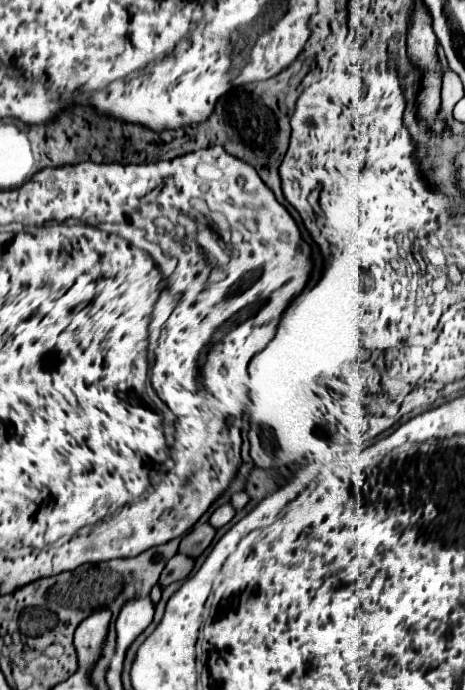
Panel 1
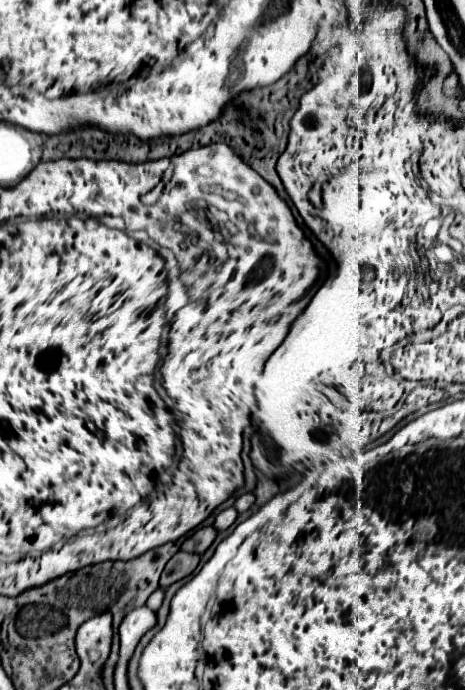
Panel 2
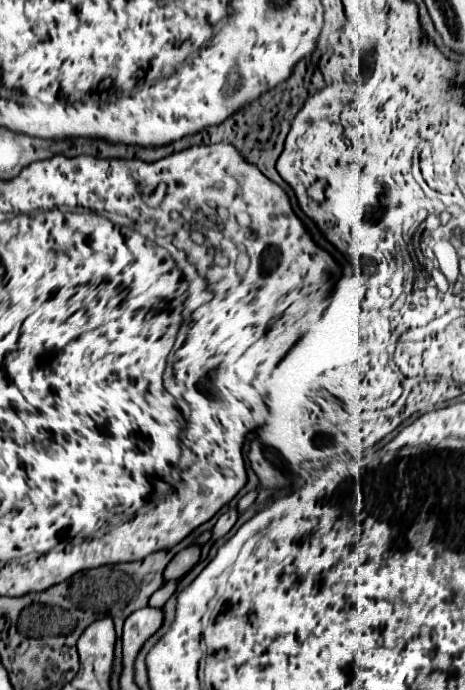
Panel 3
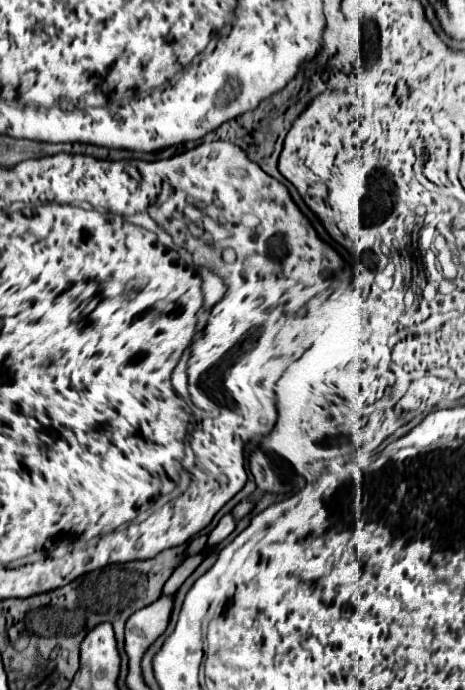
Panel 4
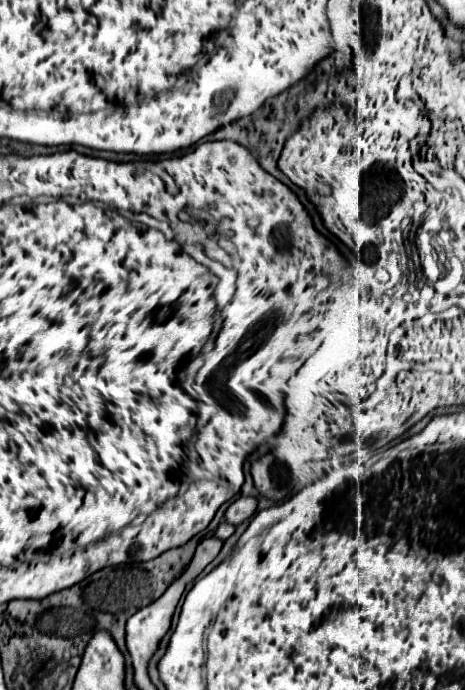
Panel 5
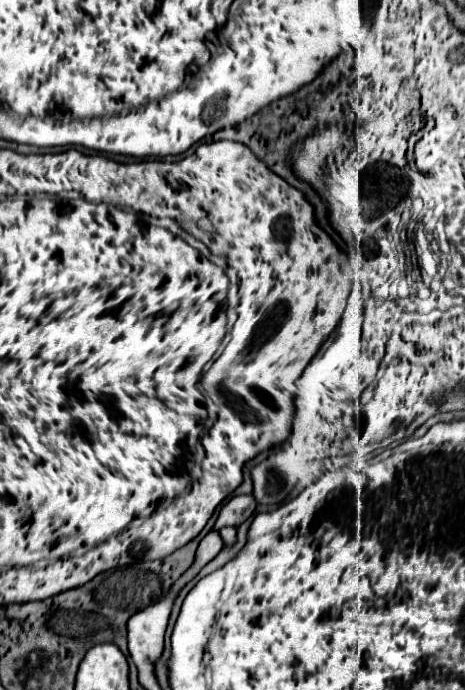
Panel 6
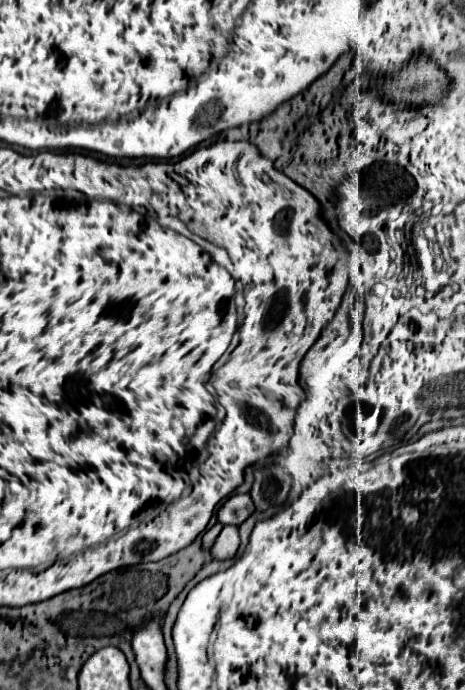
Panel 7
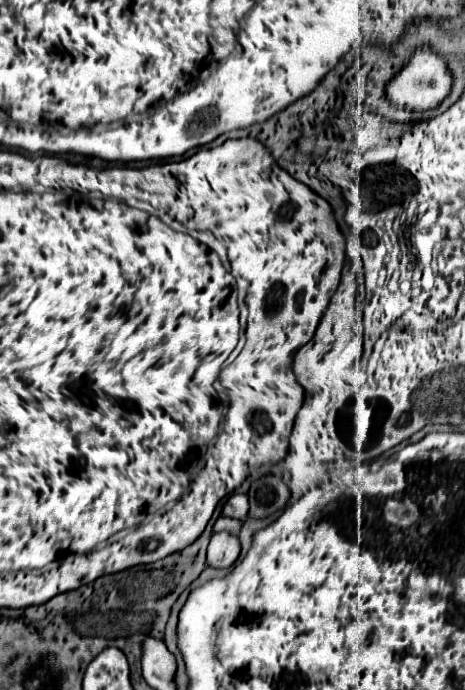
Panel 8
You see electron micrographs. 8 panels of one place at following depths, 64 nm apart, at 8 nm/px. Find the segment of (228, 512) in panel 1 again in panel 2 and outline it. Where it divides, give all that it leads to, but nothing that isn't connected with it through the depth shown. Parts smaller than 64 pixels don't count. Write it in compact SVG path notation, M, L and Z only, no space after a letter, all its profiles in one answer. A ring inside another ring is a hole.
M234 508L222 510L222 512L214 518L214 528L216 528L216 530L226 530L226 528L230 528L230 526L234 524L236 516L238 516L238 512L236 512Z

